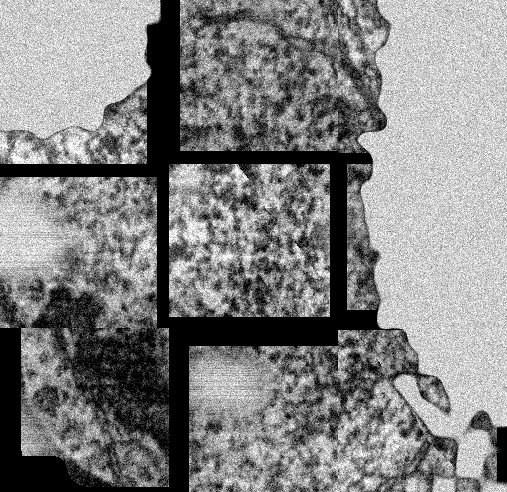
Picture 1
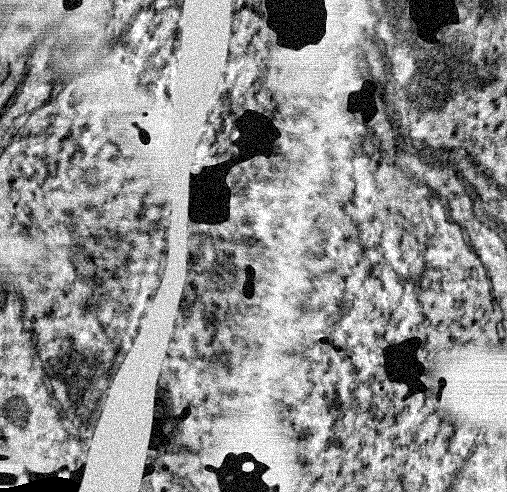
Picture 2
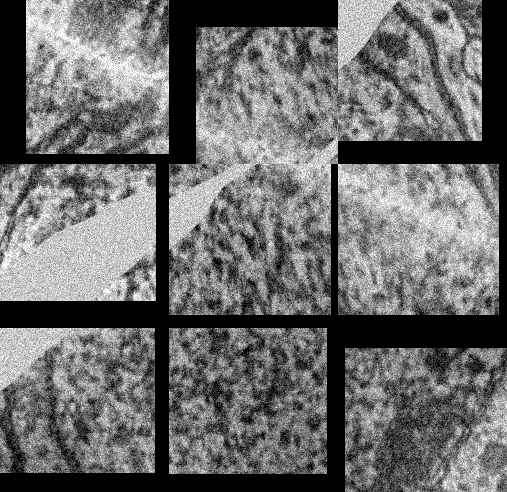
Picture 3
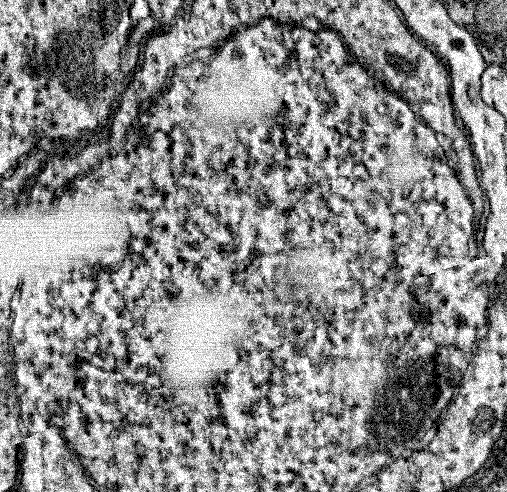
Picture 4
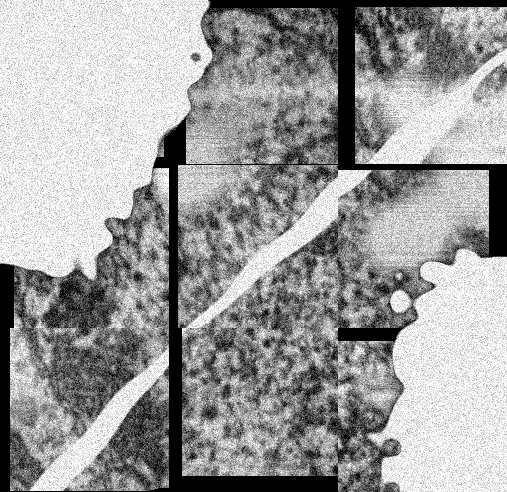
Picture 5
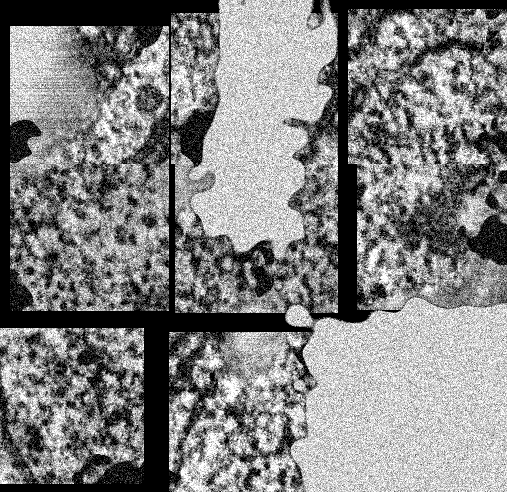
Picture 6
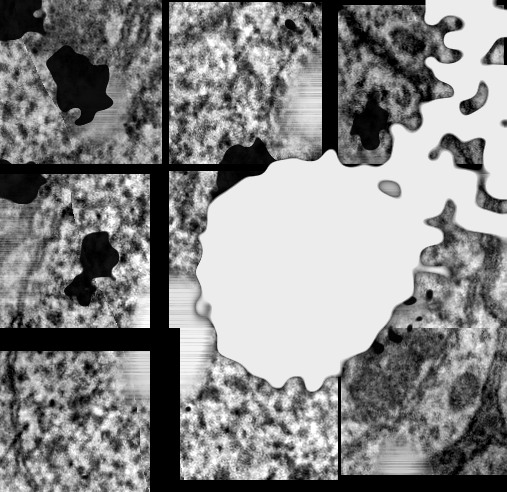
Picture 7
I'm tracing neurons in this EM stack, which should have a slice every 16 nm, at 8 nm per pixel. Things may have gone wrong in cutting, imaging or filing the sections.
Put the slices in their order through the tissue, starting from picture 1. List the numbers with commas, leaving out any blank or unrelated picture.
1, 5, 6, 3, 4, 2, 7

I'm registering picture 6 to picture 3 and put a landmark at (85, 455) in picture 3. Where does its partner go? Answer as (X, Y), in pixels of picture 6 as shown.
(38, 464)

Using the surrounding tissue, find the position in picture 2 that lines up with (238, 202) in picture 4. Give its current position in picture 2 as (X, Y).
(270, 190)

